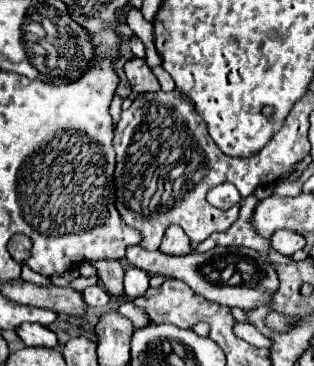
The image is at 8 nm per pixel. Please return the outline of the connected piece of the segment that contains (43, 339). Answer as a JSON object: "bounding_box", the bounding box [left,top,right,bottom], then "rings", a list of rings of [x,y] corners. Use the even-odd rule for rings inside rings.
{"bounding_box":[16,324,58,348],"rings":[[[22,324],[22,326],[16,328],[16,334],[24,342],[24,346],[48,346],[48,348],[54,348],[58,344],[56,334],[50,332],[44,326],[38,326],[38,324]]]}

